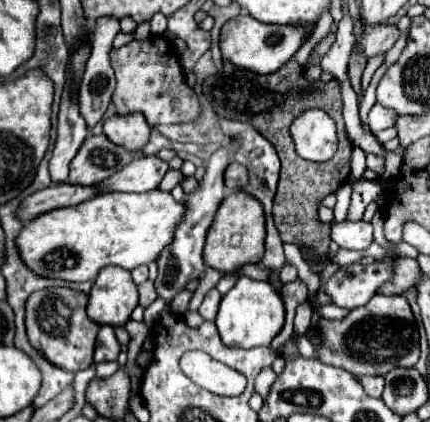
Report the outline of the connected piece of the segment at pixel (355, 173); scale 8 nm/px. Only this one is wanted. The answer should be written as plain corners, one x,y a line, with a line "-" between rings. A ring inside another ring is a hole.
355,147
353,153
351,153
351,177
349,177
349,183
353,183
355,179
359,179
365,171
365,151

